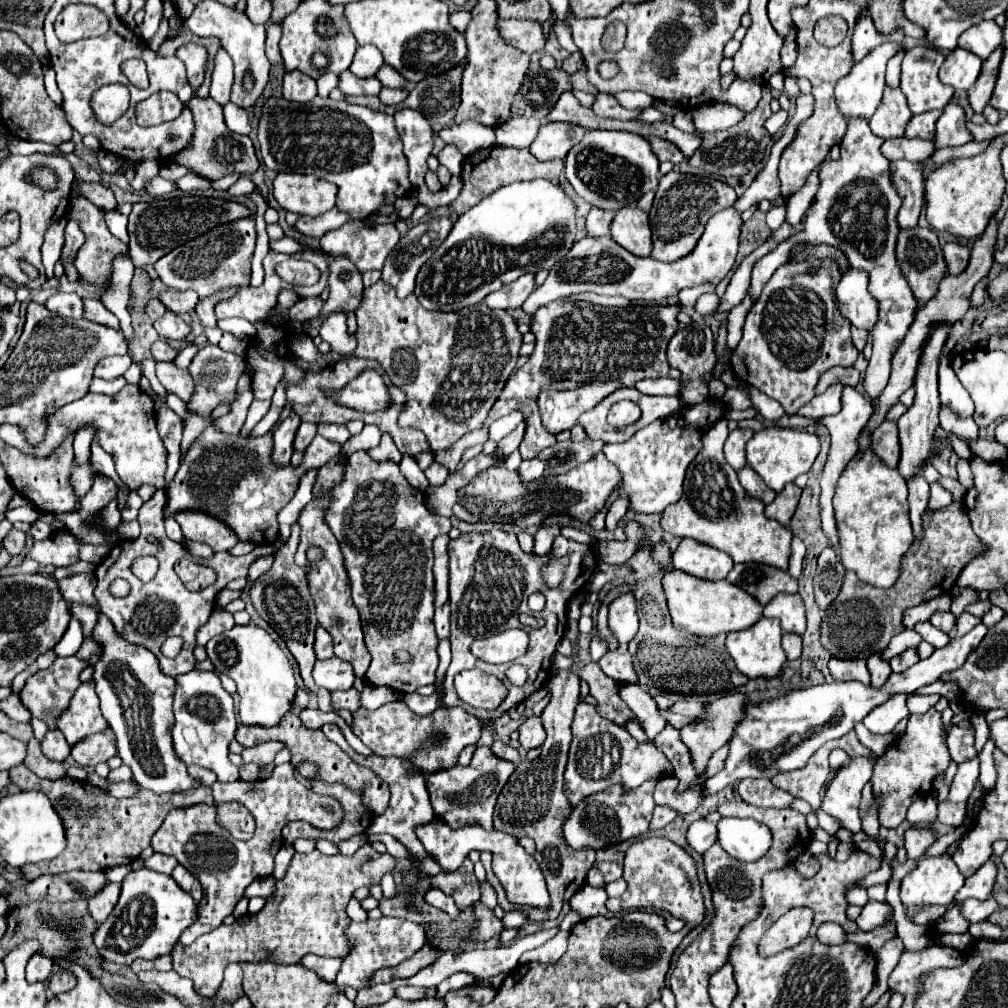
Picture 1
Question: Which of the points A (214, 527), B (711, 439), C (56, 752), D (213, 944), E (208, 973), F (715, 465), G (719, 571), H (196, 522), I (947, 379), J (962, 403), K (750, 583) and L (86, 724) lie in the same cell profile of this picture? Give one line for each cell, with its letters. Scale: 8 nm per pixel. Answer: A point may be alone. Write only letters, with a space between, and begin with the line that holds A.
A H
B F
C
D E
G
I J
K
L

